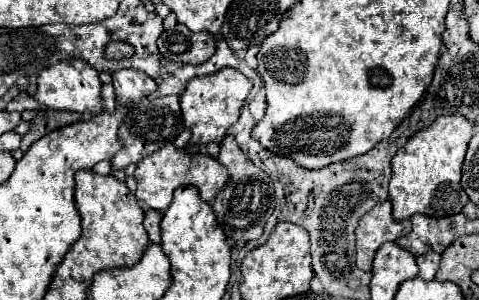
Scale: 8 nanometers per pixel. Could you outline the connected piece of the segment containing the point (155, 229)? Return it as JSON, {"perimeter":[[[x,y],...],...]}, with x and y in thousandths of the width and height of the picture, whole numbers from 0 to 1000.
{"perimeter":[[[309,697],[305,703],[305,723],[301,723],[301,763],[309,770],[309,790],[317,810],[334,810],[334,710],[322,703],[322,697]]]}

